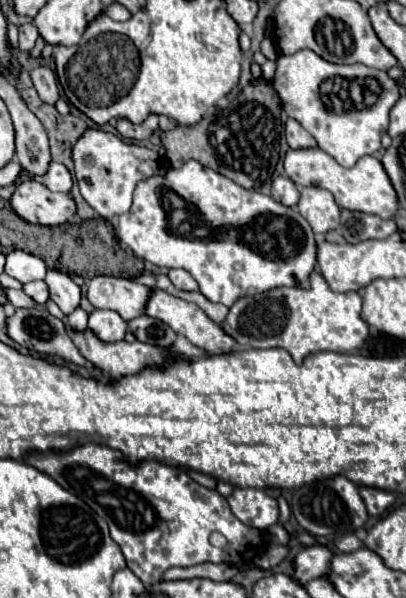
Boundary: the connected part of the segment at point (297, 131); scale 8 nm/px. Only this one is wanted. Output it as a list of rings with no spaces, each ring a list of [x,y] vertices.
[[[287,119],[285,133],[287,133],[287,143],[291,149],[313,149],[313,147],[317,147],[317,141],[295,119]]]

